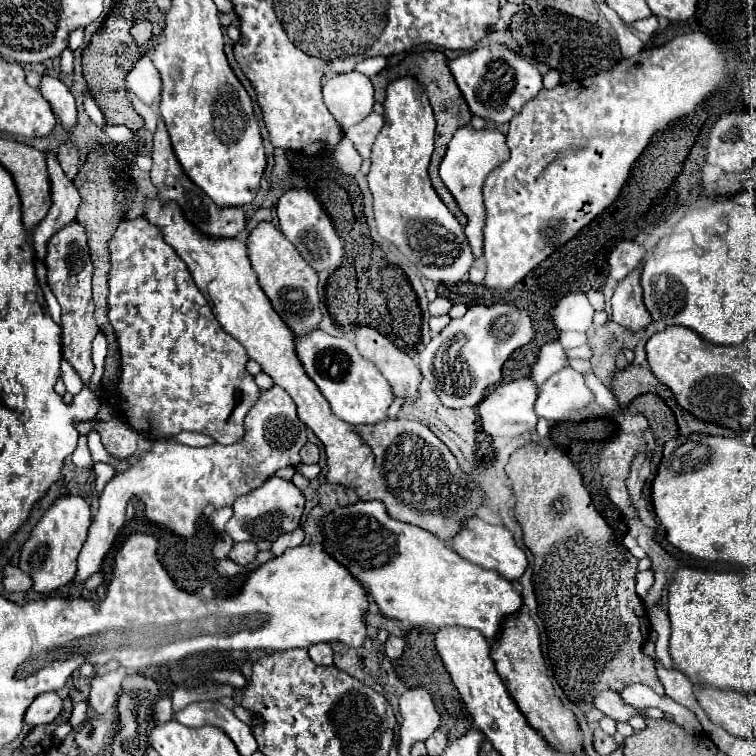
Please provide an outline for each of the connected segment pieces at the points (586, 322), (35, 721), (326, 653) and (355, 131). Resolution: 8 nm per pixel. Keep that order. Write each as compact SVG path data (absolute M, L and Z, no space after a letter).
M568 294L554 306L554 324L558 330L586 332L592 326L594 308L584 294Z
M46 692L46 694L40 694L34 704L30 704L26 716L24 716L24 722L28 726L40 726L40 724L50 724L54 722L62 712L62 700L56 692Z
M314 644L312 648L308 648L308 654L320 666L332 666L334 664L334 652L332 652L330 644Z
M372 112L370 116L366 116L360 124L352 126L346 130L346 138L352 140L354 148L358 150L358 154L366 160L370 156L370 148L378 136L378 132L382 130L384 126L384 118L376 112Z

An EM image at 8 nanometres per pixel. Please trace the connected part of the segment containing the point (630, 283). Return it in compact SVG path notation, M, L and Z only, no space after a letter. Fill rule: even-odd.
M640 268L618 282L612 296L612 320L632 332L644 330L652 322L646 306L642 304Z

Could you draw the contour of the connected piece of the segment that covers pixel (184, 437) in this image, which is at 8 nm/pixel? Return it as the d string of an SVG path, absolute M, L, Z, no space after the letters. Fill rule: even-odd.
M180 432L172 440L180 442L180 444L188 444L188 446L212 446L212 444L216 444L216 442L212 442L212 436L192 434L192 432Z

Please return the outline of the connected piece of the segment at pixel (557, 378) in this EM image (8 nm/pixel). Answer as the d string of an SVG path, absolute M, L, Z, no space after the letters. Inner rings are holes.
M566 366L542 384L534 408L540 418L576 422L580 420L580 410L592 402L594 394L586 386L584 376Z

